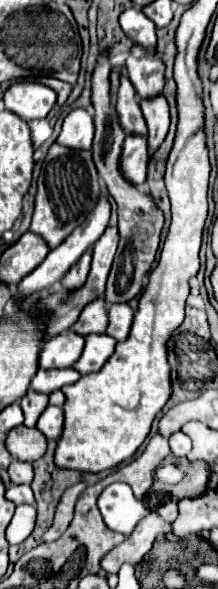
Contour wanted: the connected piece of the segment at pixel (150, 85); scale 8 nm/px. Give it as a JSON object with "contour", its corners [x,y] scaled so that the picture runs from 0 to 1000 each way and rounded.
{"contour":[[[624,75],[596,85],[596,95],[578,102],[578,119],[587,119],[587,132],[615,143],[642,166],[716,163],[743,156],[761,112],[752,112],[743,98],[716,95],[716,88]]]}

